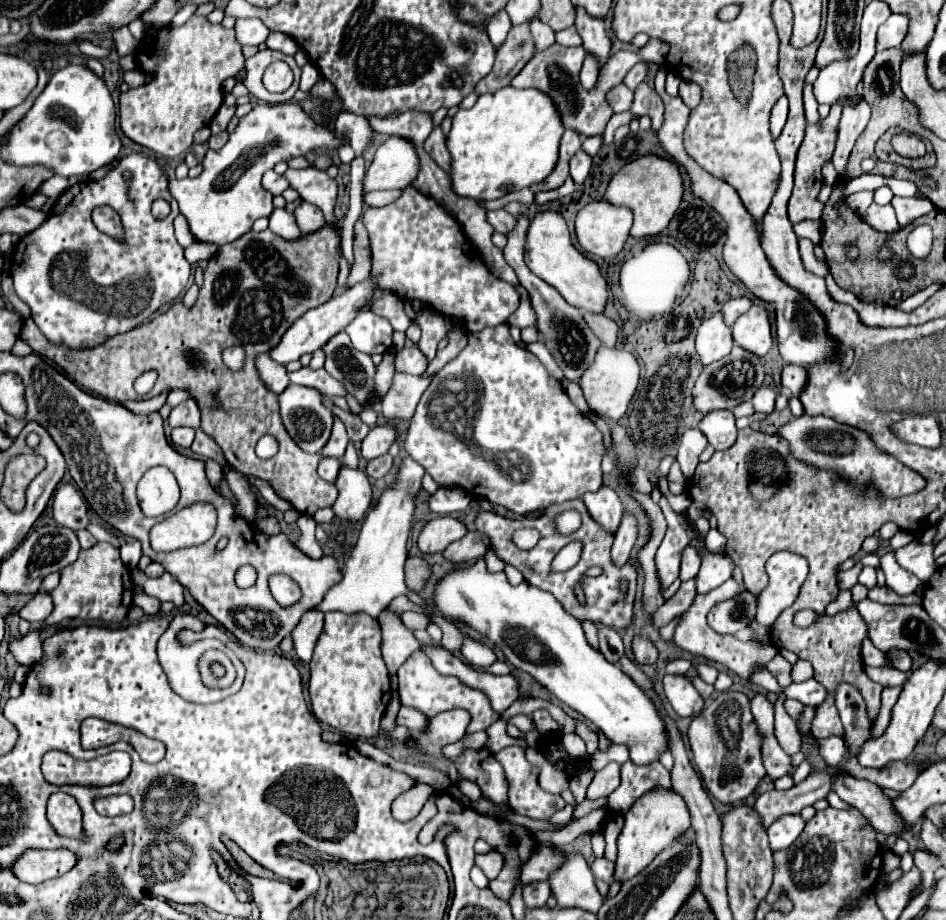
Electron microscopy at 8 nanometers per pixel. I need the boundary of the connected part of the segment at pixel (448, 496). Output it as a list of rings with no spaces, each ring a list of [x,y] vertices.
[[[440,488],[430,498],[430,510],[436,514],[452,514],[462,512],[470,504],[470,494],[466,494],[462,488]]]

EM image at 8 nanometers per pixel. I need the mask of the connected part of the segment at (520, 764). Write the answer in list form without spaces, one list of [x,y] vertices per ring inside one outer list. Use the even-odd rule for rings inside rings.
[[[508,746],[496,754],[496,760],[504,766],[510,784],[508,798],[514,812],[532,820],[548,820],[554,812],[566,806],[562,796],[548,794],[538,786],[540,768],[526,760],[522,748]]]

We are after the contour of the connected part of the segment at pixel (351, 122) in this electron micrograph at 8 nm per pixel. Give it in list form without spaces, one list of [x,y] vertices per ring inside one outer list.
[[[352,112],[338,114],[334,128],[336,128],[338,134],[344,134],[346,138],[350,138],[350,146],[352,146],[356,157],[362,155],[364,146],[372,138],[372,128],[370,128],[366,116],[358,116],[358,114],[352,114]]]

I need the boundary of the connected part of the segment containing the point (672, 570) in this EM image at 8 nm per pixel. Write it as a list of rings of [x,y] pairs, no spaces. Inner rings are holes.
[[[664,496],[660,500],[660,506],[666,516],[668,530],[666,530],[666,536],[664,536],[658,552],[656,552],[656,566],[658,566],[662,588],[668,588],[678,578],[682,548],[686,548],[686,544],[690,544],[690,536],[688,536],[686,528],[682,526],[678,514],[672,512],[672,508]]]

